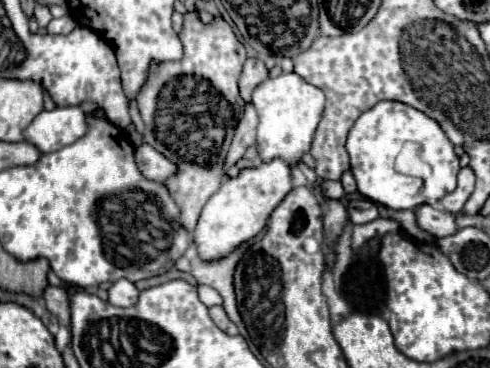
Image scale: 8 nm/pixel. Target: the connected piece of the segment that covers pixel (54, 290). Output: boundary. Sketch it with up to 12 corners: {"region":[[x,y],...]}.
{"region":[[45,287],[43,301],[61,323],[69,323],[67,295]]}

